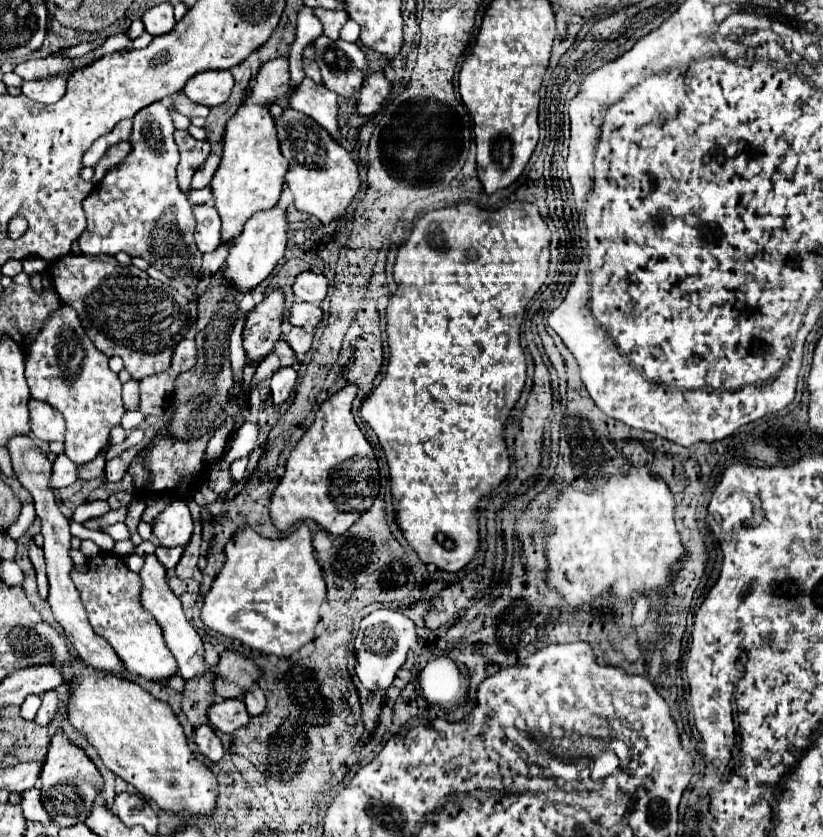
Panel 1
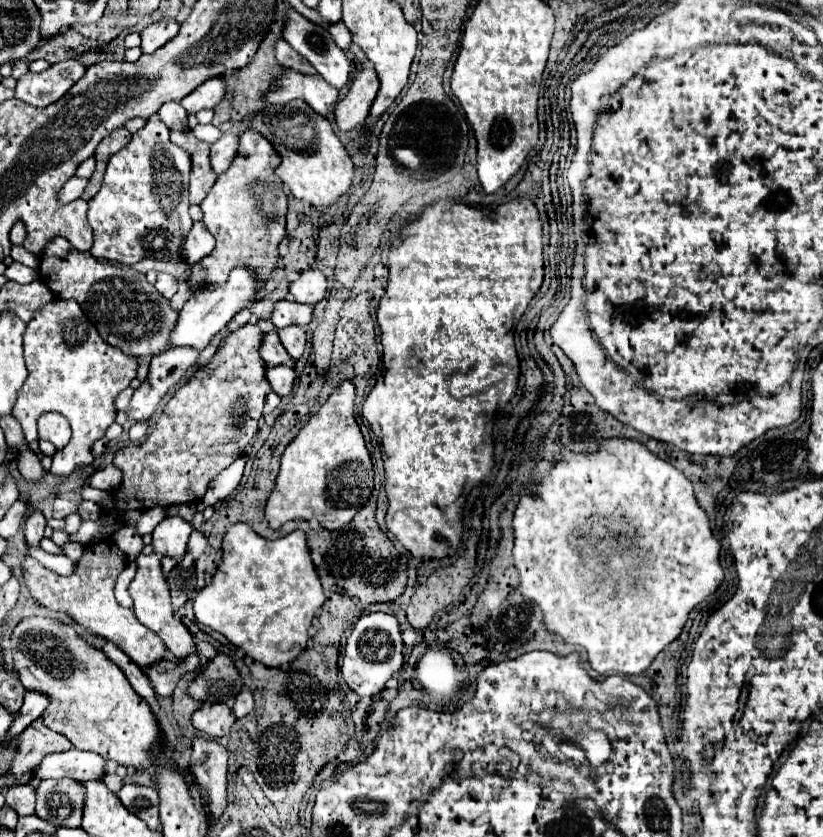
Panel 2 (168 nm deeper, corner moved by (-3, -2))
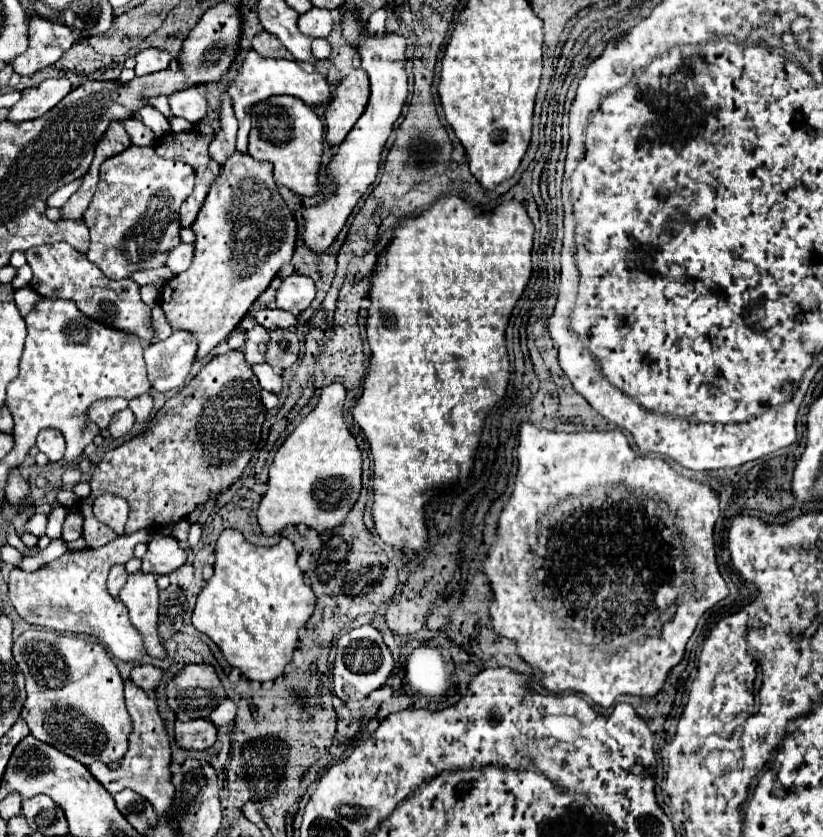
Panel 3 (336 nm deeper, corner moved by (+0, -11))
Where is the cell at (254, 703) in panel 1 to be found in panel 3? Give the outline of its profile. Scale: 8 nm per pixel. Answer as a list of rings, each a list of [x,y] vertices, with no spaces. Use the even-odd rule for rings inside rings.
[[[224,699],[224,701],[208,715],[208,719],[210,719],[216,727],[220,727],[220,725],[228,725],[228,723],[234,719],[234,715],[236,715],[236,705],[234,705],[230,699]]]

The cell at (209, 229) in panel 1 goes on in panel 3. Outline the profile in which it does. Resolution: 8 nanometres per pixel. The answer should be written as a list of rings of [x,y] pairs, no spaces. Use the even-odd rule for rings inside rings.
[[[180,243],[176,249],[172,249],[172,253],[168,253],[168,259],[166,259],[166,267],[176,275],[176,273],[182,273],[190,267],[192,263],[192,255],[194,255],[194,245],[188,245],[188,243]]]

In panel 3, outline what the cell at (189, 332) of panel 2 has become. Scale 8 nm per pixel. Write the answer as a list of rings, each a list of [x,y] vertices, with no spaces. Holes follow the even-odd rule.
[[[174,331],[166,341],[148,345],[144,359],[152,387],[160,393],[180,389],[190,373],[196,349],[196,337],[186,331]]]

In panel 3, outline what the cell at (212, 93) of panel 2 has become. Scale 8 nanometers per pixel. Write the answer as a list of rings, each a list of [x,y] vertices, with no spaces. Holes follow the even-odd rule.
[[[188,87],[180,93],[172,93],[172,97],[168,97],[168,105],[172,115],[184,117],[190,123],[198,123],[206,117],[206,99],[198,87]]]

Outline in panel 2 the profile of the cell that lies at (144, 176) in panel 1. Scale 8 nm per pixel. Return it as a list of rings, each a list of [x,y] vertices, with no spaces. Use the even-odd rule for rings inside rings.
[[[159,118],[147,120],[147,124],[131,136],[131,142],[111,156],[103,186],[89,200],[87,218],[95,238],[89,252],[121,264],[135,264],[141,258],[173,264],[185,262],[181,246],[193,226],[187,200],[189,172],[189,154],[171,144],[169,128]]]

